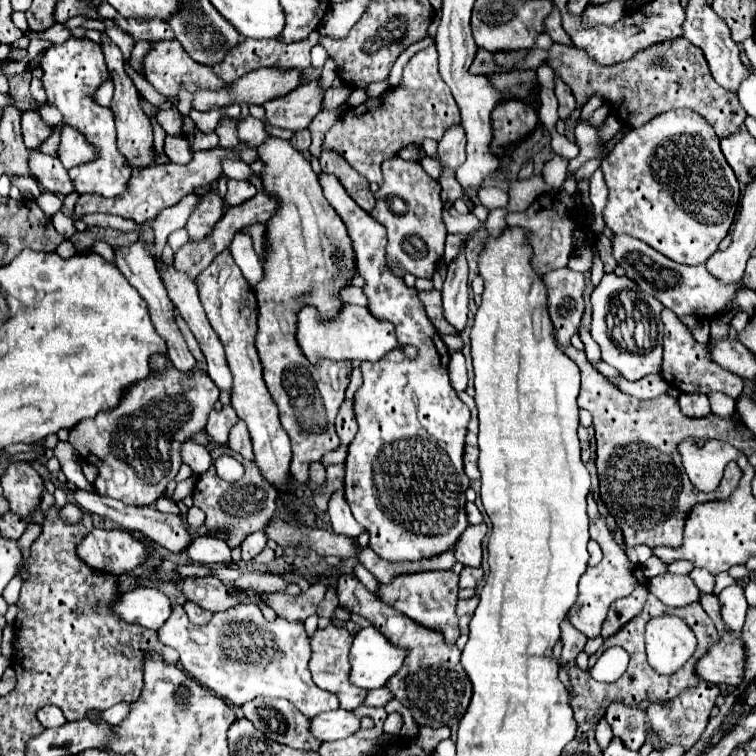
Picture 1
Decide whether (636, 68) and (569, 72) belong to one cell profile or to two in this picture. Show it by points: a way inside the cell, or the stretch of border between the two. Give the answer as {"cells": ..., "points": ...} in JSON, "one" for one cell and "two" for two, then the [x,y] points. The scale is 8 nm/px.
{"cells":"one","points":[[593,68]]}

